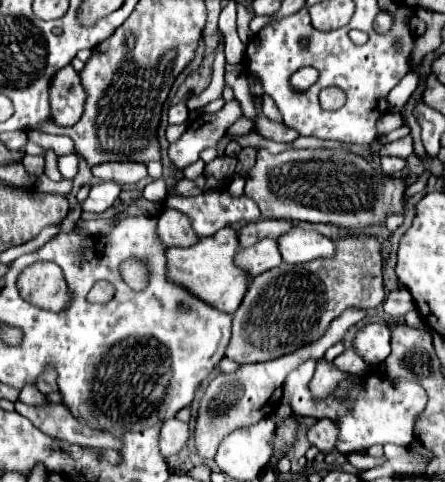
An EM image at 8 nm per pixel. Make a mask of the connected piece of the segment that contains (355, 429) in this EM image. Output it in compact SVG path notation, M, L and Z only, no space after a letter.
M308 359L302 363L298 369L294 369L288 379L284 381L283 389L290 395L290 407L296 415L300 417L310 417L310 419L332 419L338 425L338 437L336 437L336 449L340 453L364 453L372 445L402 445L410 447L414 441L412 425L416 413L420 413L426 407L426 393L424 389L408 379L394 379L388 377L386 373L370 371L368 375L362 377L362 385L356 385L352 393L344 401L336 397L326 397L326 399L316 399L310 393L310 379L314 375L316 361Z

